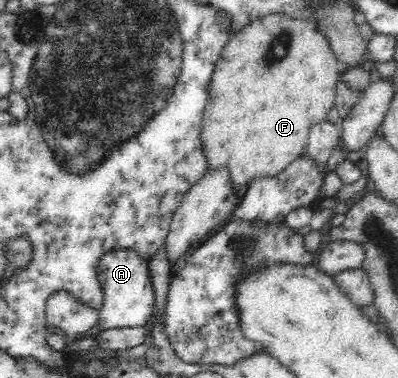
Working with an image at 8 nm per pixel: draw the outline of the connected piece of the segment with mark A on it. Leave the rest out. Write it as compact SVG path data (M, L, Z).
M118 249L104 253L96 272L103 290L102 306L96 330L125 329L127 327L150 327L156 317L155 296L149 276L149 260L131 249Z

